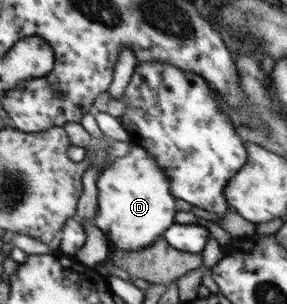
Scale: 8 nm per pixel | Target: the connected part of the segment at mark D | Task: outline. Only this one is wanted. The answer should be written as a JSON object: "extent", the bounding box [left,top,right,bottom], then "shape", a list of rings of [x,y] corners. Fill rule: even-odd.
{"extent":[95,143,177,252],"shape":[[[129,143],[129,152],[127,152],[126,156],[121,156],[121,158],[117,158],[115,162],[113,162],[113,166],[105,169],[98,177],[96,181],[96,185],[98,188],[98,203],[97,203],[97,214],[95,216],[95,226],[103,232],[103,234],[106,236],[107,240],[109,240],[110,243],[113,243],[113,247],[110,250],[116,251],[117,249],[120,250],[120,252],[125,251],[136,251],[139,249],[144,249],[145,247],[148,247],[149,245],[153,244],[159,236],[163,235],[165,231],[167,231],[171,226],[173,226],[174,222],[173,219],[175,218],[175,213],[177,210],[175,209],[175,197],[171,194],[170,189],[170,180],[169,177],[165,174],[165,171],[157,166],[157,162],[153,160],[147,154],[147,150],[145,148],[136,147],[135,144]]]}

